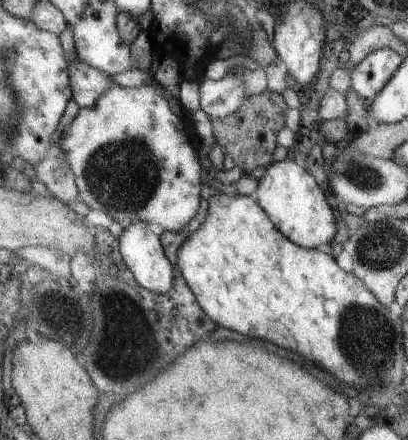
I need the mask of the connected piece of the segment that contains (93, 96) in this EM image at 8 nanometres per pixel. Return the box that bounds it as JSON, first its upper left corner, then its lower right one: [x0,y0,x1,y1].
[67,55,114,108]

